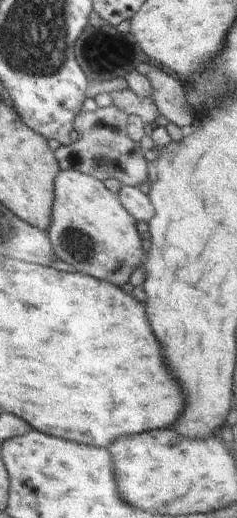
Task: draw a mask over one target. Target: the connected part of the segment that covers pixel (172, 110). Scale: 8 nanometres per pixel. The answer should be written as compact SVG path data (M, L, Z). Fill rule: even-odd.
M142 62L137 65L138 73L147 76L153 91L150 98L158 113L185 131L195 119L195 111L187 101L183 81L161 66Z

